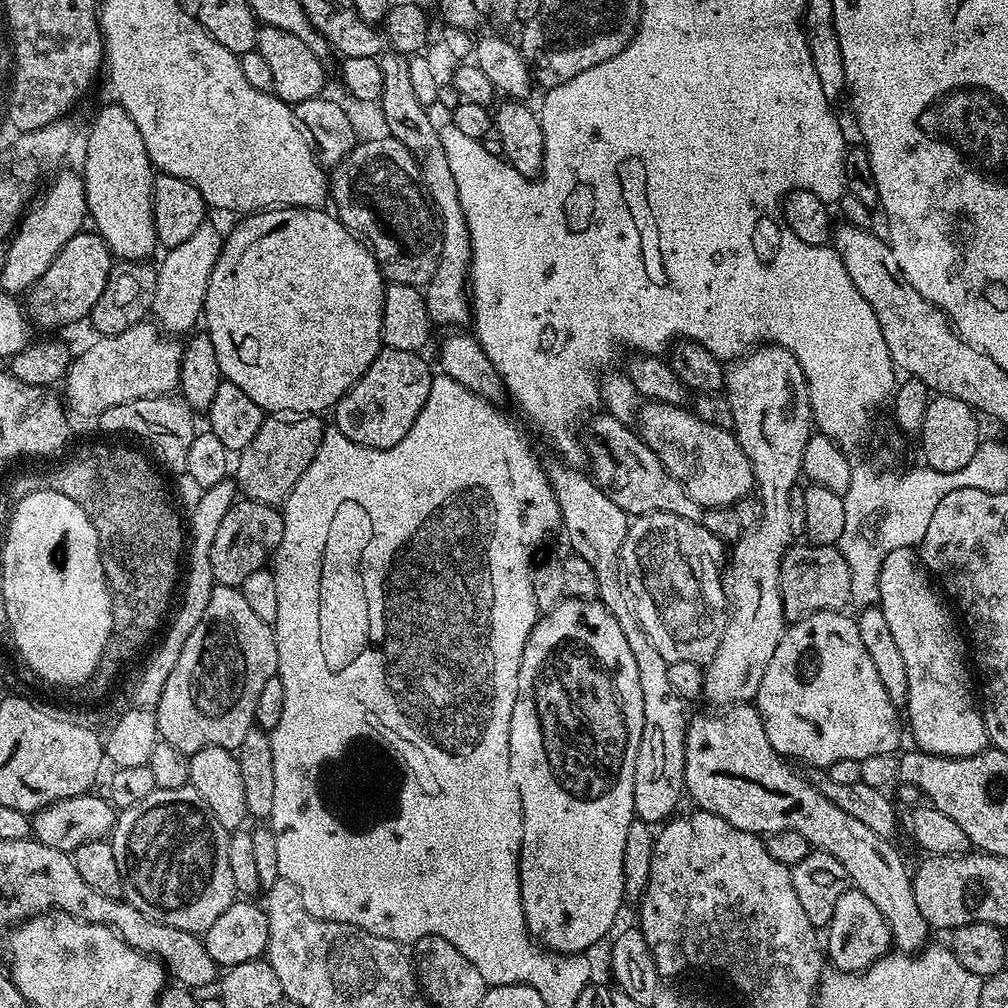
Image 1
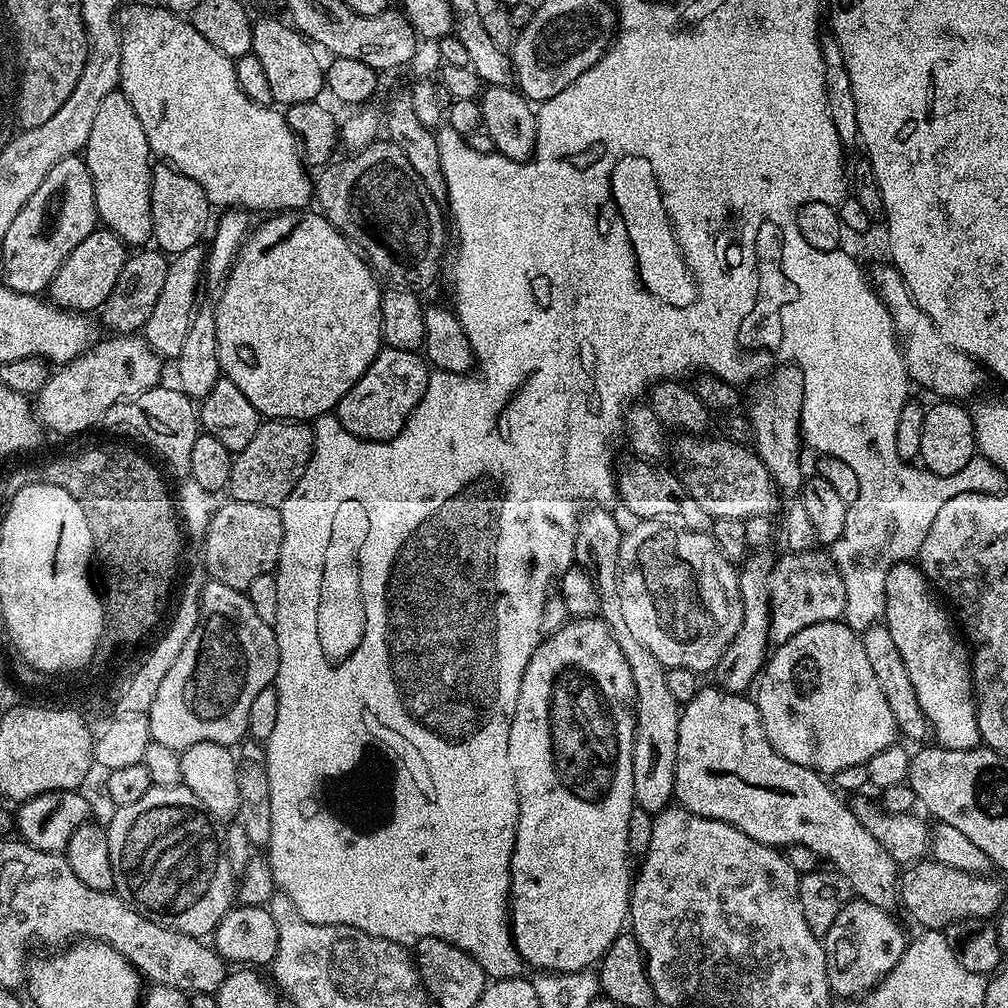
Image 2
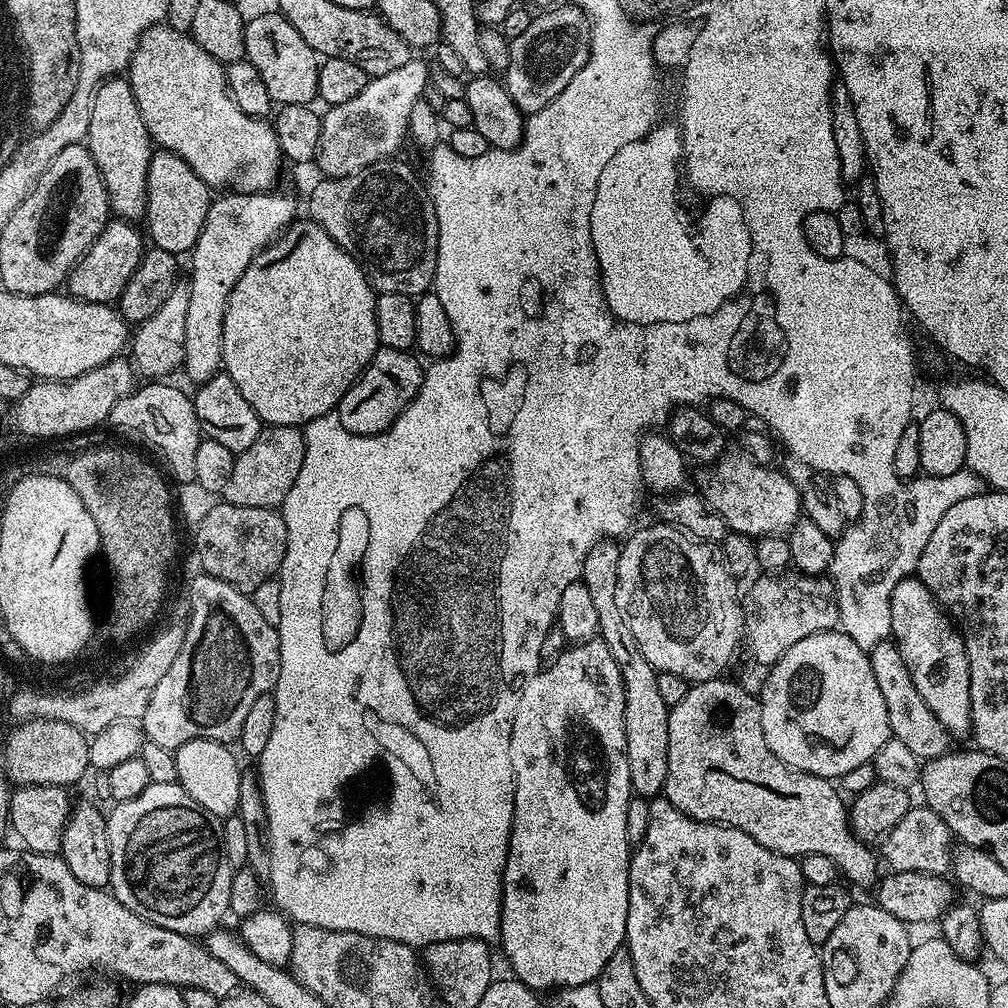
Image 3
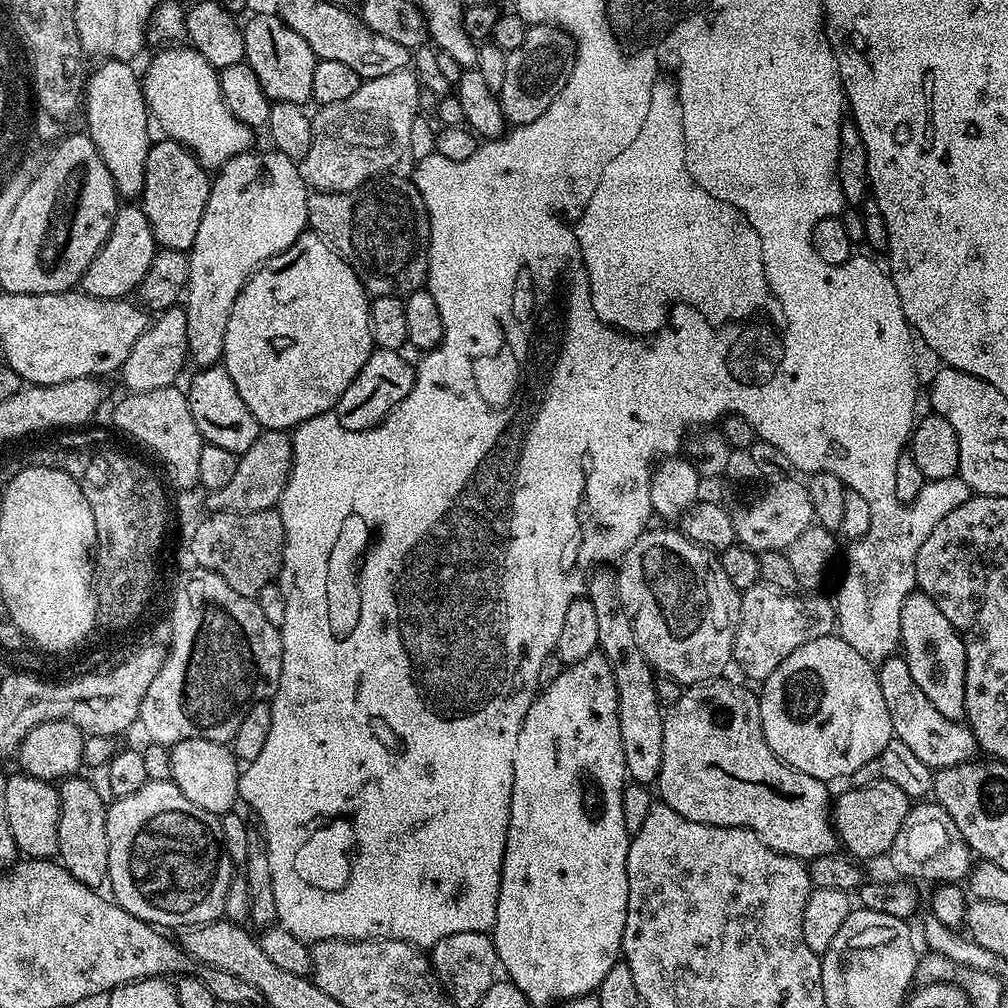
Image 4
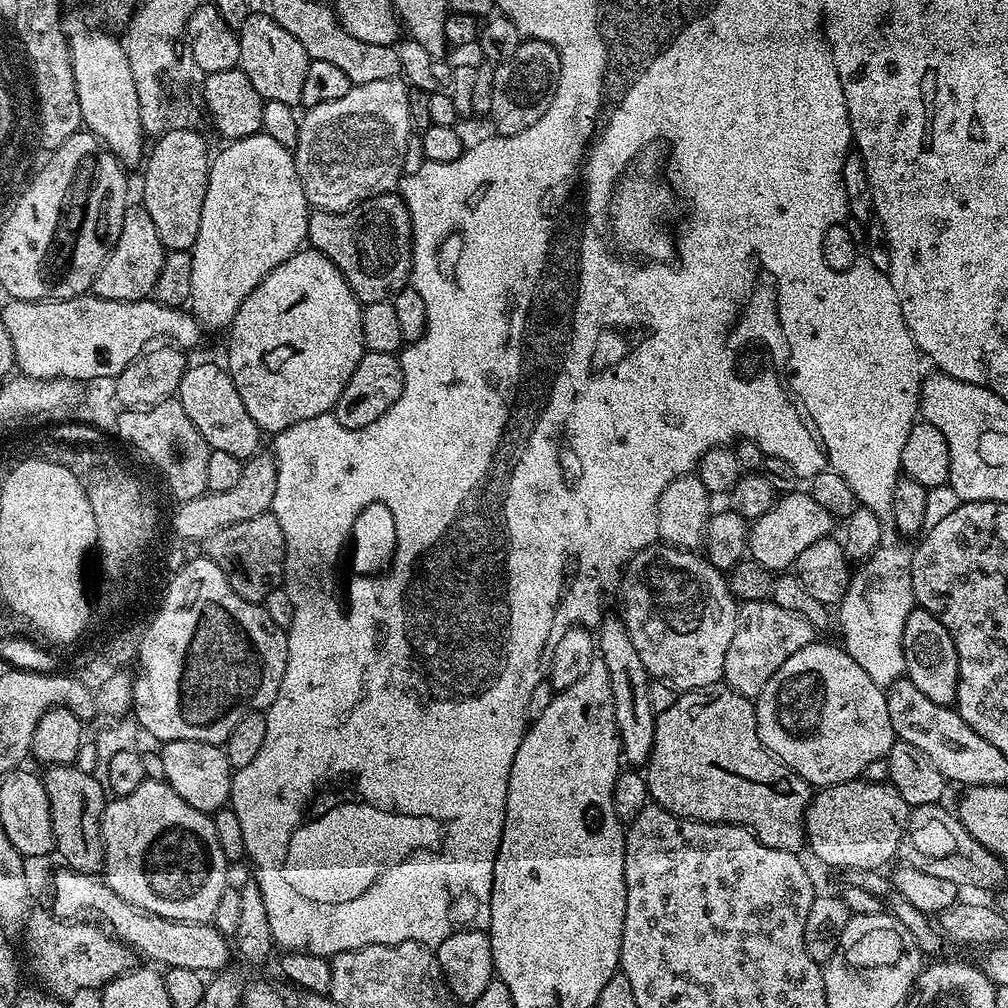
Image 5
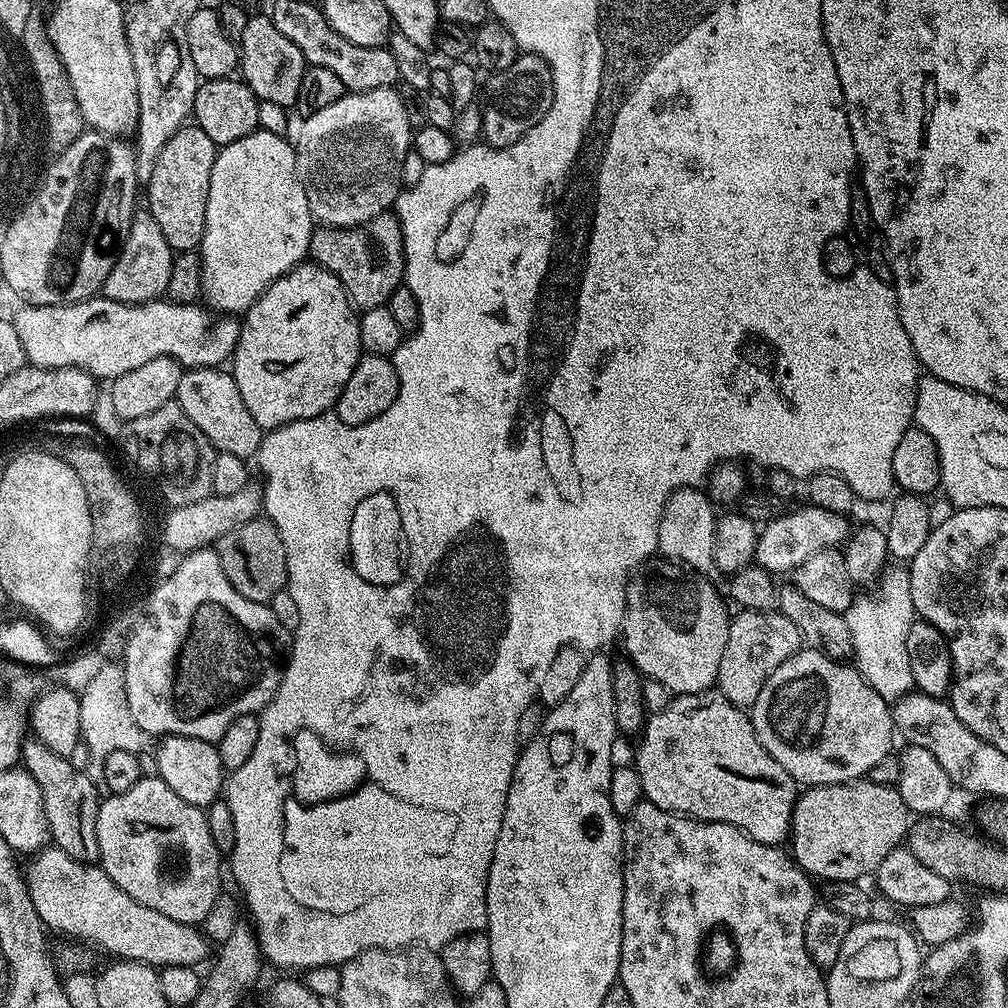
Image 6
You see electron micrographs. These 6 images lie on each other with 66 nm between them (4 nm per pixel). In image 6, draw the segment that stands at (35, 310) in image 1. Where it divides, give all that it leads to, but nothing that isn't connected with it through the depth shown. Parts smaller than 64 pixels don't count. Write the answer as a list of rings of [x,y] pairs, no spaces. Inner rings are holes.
[[[138,210],[132,215],[130,234],[116,255],[114,270],[106,278],[102,289],[103,299],[113,300],[119,304],[145,304],[151,300],[161,299],[170,286],[173,250],[170,242],[162,235],[158,222],[154,222],[152,213]]]

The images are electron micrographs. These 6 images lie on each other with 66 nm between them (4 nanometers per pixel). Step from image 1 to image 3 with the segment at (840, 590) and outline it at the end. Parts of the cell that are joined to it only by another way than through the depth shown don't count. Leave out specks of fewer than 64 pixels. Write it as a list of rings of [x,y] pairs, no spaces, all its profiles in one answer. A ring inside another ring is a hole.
[[[801,572],[764,574],[746,591],[742,600],[744,646],[764,668],[776,664],[794,643],[812,634],[833,631],[839,625],[836,586],[829,577]]]

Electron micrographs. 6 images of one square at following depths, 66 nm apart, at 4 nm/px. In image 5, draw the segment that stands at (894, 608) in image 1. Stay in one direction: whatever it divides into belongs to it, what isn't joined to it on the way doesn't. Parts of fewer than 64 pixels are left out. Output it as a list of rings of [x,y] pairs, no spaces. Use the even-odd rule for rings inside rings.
[[[913,607],[904,627],[904,671],[906,678],[930,698],[949,706],[955,705],[958,690],[958,654],[946,626],[925,608]]]

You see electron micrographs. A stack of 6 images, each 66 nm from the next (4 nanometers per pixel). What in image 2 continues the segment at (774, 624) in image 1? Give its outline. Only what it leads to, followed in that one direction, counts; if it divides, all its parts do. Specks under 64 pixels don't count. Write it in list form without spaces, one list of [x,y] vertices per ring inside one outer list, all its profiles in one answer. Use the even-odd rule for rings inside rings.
[[[780,366],[760,383],[755,385],[756,397],[752,400],[752,409],[747,409],[746,412],[752,444],[756,455],[766,466],[770,478],[776,484],[777,493],[781,497],[792,498],[801,491],[806,481],[806,473],[800,469],[800,448],[802,449],[800,415],[804,405],[804,379],[799,368]],[[752,554],[739,569],[738,607],[742,610],[742,624],[738,626],[738,634],[730,646],[726,646],[726,654],[722,654],[714,669],[715,683],[726,692],[747,693],[757,683],[770,655],[771,606],[768,599],[768,577],[773,563],[773,557],[768,557],[768,554]]]

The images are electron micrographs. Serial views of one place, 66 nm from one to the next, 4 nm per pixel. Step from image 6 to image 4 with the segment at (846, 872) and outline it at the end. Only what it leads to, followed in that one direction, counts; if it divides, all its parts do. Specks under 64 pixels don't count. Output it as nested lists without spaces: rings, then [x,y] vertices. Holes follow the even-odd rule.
[[[886,779],[861,788],[849,787],[847,791],[837,800],[835,797],[830,808],[837,841],[842,845],[843,851],[857,861],[872,860],[875,856],[883,857],[890,850],[894,838],[898,838],[902,822],[906,822],[910,797],[898,790],[894,782]]]

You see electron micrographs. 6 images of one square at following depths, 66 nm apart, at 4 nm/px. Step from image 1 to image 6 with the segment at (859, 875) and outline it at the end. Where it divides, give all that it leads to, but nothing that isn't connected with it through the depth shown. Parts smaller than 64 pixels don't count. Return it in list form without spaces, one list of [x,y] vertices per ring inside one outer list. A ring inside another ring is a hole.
[[[718,690],[695,692],[685,696],[677,695],[668,703],[666,710],[653,712],[645,719],[644,727],[639,733],[638,739],[640,739],[640,745],[636,748],[634,767],[638,778],[642,778],[642,790],[644,791],[644,800],[647,803],[658,806],[667,812],[678,812],[681,816],[690,816],[693,820],[709,820],[719,824],[729,824],[735,828],[742,829],[747,836],[763,844],[780,846],[789,839],[792,830],[792,811],[796,805],[796,797],[798,795],[798,781],[789,772],[782,770],[782,766],[778,766],[778,762],[774,757],[764,749],[762,742],[758,742],[751,715],[745,709],[731,704]]]

